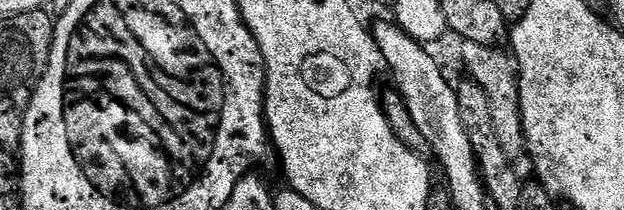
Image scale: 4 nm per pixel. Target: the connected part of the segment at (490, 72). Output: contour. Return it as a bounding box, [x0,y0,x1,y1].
[460,42,526,159]

